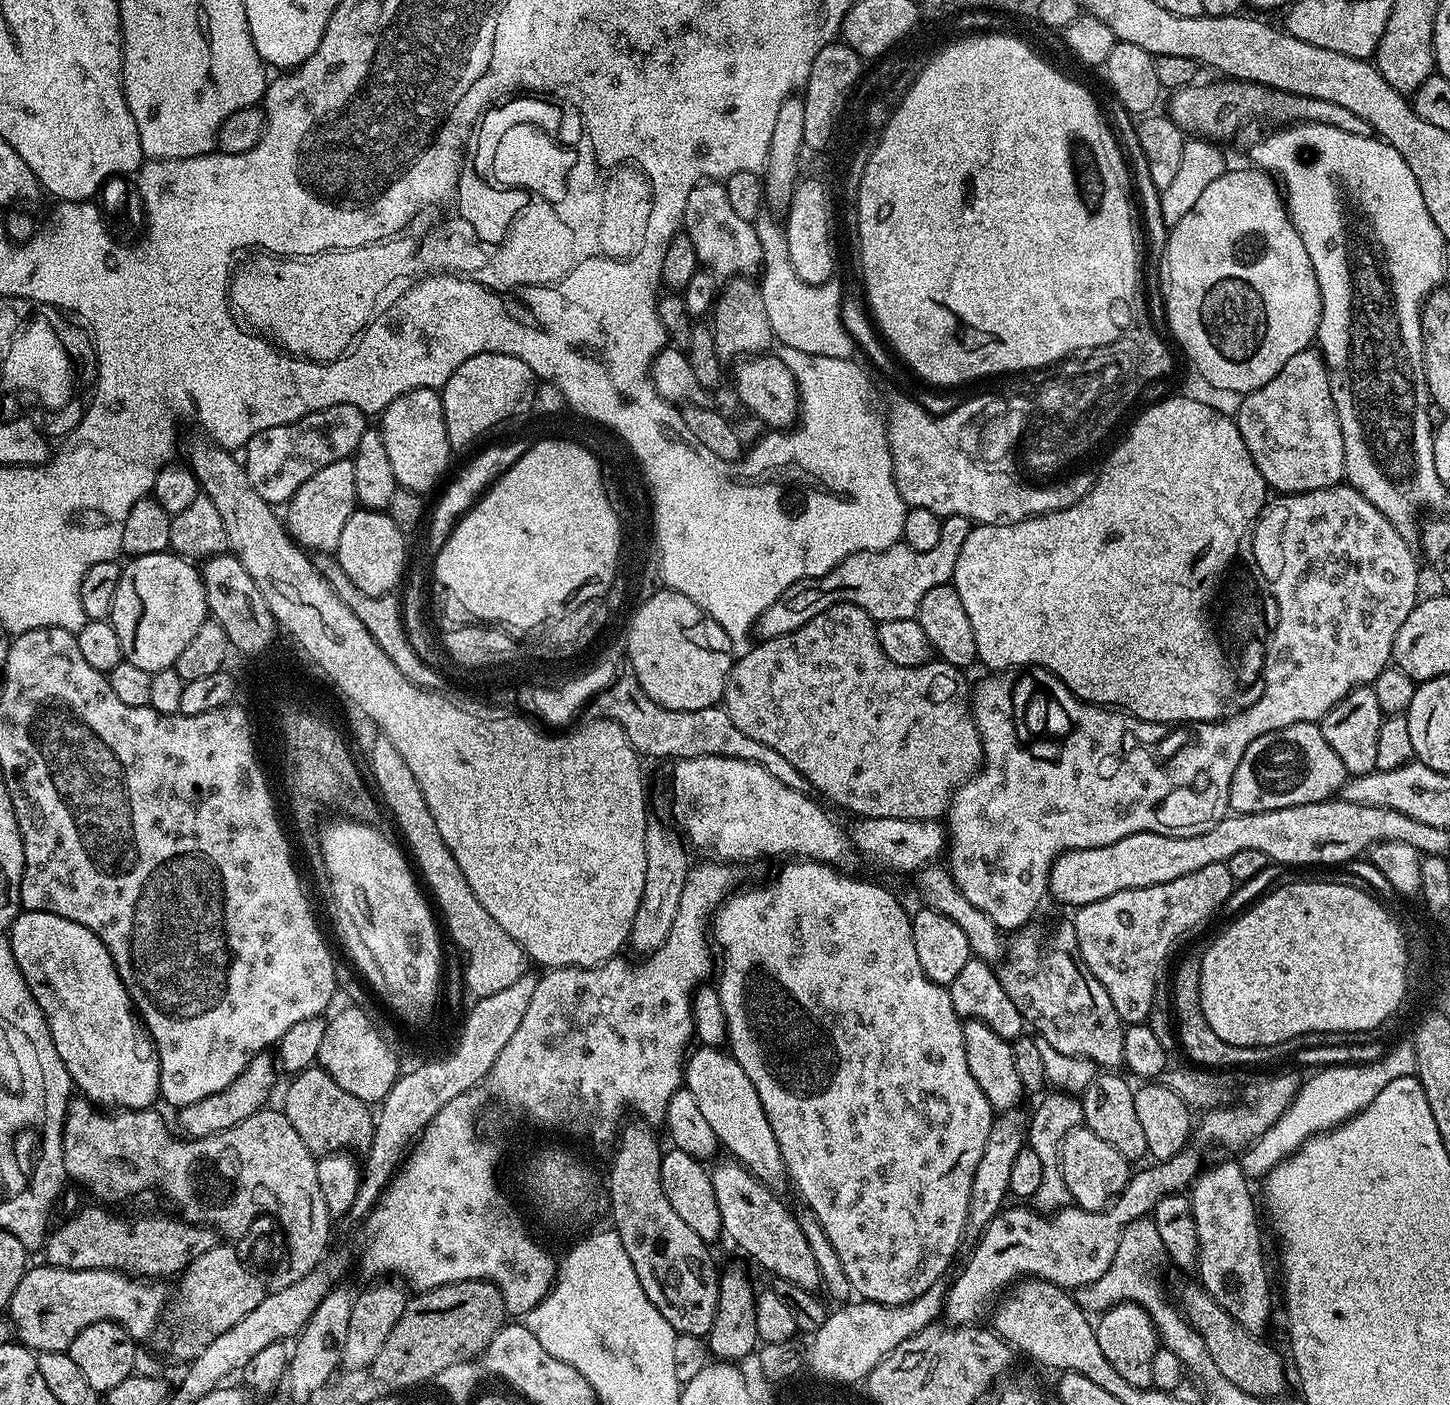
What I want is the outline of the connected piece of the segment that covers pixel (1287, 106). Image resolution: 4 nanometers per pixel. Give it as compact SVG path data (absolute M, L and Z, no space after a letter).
M1220 78L1217 81L1217 84L1193 82L1175 89L1169 95L1172 97L1168 100L1166 114L1178 127L1184 129L1185 133L1195 134L1200 138L1232 136L1239 128L1244 128L1255 120L1264 120L1276 112L1280 122L1325 124L1338 130L1346 130L1346 134L1373 135L1372 126L1370 122L1366 122L1366 118L1358 118L1358 114L1345 110L1335 102L1322 102L1322 98L1295 96L1289 92L1277 95L1273 89L1265 88L1262 84L1250 84L1246 80Z

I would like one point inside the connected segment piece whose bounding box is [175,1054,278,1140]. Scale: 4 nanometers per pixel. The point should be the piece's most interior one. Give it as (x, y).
(247, 1094)

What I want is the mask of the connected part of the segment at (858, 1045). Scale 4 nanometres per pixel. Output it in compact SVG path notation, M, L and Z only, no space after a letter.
M796 858L792 864L784 864L780 873L773 880L760 884L757 888L748 888L745 892L733 891L732 895L712 913L710 917L710 936L717 949L724 948L724 965L719 965L720 1002L726 1026L728 1027L727 1047L730 1055L746 1070L746 1078L754 1082L754 1090L758 1090L758 1098L762 1102L762 1110L766 1110L766 1118L770 1122L770 1130L774 1130L774 1138L778 1138L778 1146L782 1150L784 1164L788 1168L787 1179L796 1183L800 1196L805 1205L811 1208L812 1213L822 1222L822 1230L826 1238L830 1238L830 1246L834 1246L838 1258L842 1262L842 1270L846 1270L846 1278L850 1278L850 1286L857 1297L873 1300L875 1304L905 1304L930 1290L934 1282L938 1282L945 1275L943 1272L952 1264L956 1251L960 1248L960 1239L965 1239L968 1226L968 1207L970 1206L970 1184L974 1182L974 1170L978 1161L982 1159L982 1150L986 1150L986 1137L990 1135L990 1126L994 1119L994 1109L982 1094L982 1086L974 1082L974 1074L970 1074L970 1066L966 1063L966 1042L964 1041L964 1026L962 1017L954 1010L954 1002L950 998L948 988L943 984L936 984L930 978L926 978L926 970L922 970L922 962L918 962L918 950L914 950L914 934L912 933L912 918L909 909L904 909L896 901L892 892L887 892L880 884L871 884L868 880L855 880L852 876L839 876L837 869L830 864L822 864L819 860Z

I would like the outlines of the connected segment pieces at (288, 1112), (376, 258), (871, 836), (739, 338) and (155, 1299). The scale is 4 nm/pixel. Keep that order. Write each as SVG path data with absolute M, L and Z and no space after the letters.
M319 1066L297 1072L289 1080L292 1081L284 1092L282 1111L313 1156L319 1158L330 1152L368 1149L374 1127L374 1112L369 1105L354 1098L354 1094L346 1094L346 1090L342 1090L342 1086L338 1086L338 1082Z
M397 234L391 238L385 239L383 242L364 244L360 248L329 250L320 253L318 256L309 256L307 258L285 258L283 256L274 256L271 254L252 254L256 256L250 257L241 268L239 265L239 267L233 271L232 279L228 286L228 298L233 309L235 309L241 317L244 315L245 318L249 320L247 323L251 325L259 335L267 338L273 345L279 346L283 351L293 356L317 362L339 360L341 356L345 355L345 353L353 347L354 341L368 326L366 323L366 316L368 316L368 312L370 312L370 308L372 308L372 302L374 302L374 296L376 296L378 288L382 288L382 284L384 284L388 278L392 278L398 270L402 272L404 266L406 266L406 260L410 262L410 256L406 256L406 254L408 254L408 248L410 248L410 242L400 242L400 234Z
M860 818L850 828L850 839L857 853L865 852L880 864L898 872L915 873L927 864L937 863L946 852L946 828L940 820L906 818Z
M734 276L723 281L710 311L710 327L714 334L714 346L724 362L728 362L731 356L751 358L767 353L774 344L770 319L757 281L747 276Z
M47 1262L41 1265L41 1268L29 1267L24 1273L6 1309L15 1339L37 1354L67 1352L70 1342L74 1342L86 1326L107 1320L122 1325L133 1340L143 1342L155 1330L156 1323L162 1320L170 1296L170 1292L160 1285L163 1283L125 1276L112 1268L70 1270L53 1268Z

